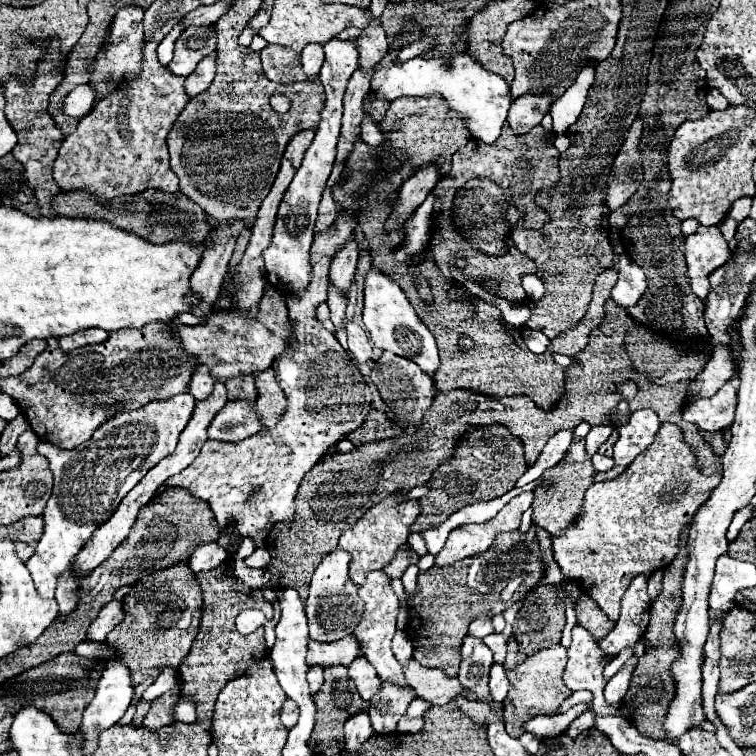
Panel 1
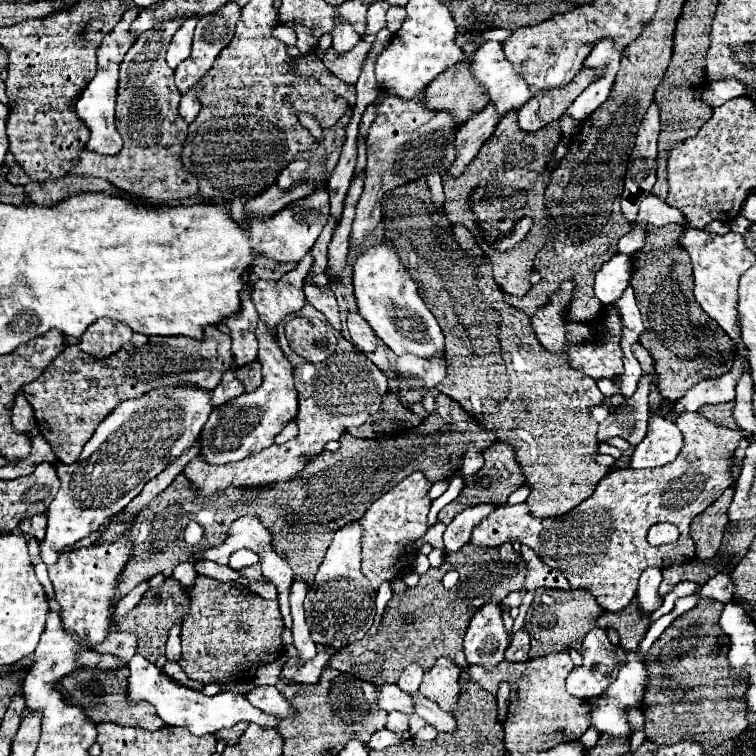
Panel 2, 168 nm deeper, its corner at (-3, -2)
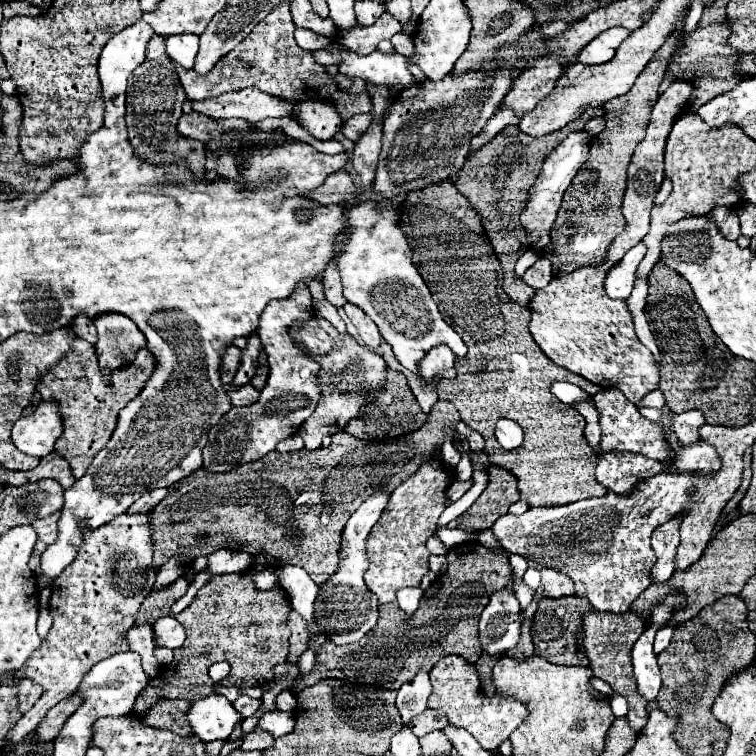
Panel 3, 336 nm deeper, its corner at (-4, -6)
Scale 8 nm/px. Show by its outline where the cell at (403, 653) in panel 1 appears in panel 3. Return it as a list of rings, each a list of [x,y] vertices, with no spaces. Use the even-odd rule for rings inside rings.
[[[417,673],[413,681],[405,683],[397,693],[397,709],[403,725],[409,725],[419,713],[427,709],[427,699],[431,695],[429,673]]]

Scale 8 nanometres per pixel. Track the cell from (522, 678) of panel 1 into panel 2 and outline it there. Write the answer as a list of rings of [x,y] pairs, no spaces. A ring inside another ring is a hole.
[[[566,651],[550,653],[538,659],[528,659],[526,663],[500,663],[490,673],[484,673],[478,665],[468,665],[462,669],[460,679],[478,683],[488,693],[496,695],[502,681],[510,681],[510,707],[508,719],[504,723],[504,743],[510,753],[526,751],[546,751],[564,739],[558,739],[566,731],[566,743],[580,739],[580,735],[590,727],[590,705],[578,697],[572,697],[566,687],[566,673],[574,667]]]

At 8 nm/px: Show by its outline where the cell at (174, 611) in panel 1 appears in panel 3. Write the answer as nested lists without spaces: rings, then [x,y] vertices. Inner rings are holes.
[[[179,577],[177,581],[173,581],[169,587],[151,593],[151,597],[147,597],[147,601],[143,601],[143,609],[139,611],[137,623],[135,625],[143,625],[143,623],[155,623],[159,617],[169,615],[171,605],[185,595],[189,589],[189,581],[185,577]]]

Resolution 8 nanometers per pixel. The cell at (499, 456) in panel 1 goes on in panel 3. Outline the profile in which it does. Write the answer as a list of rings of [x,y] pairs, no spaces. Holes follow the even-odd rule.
[[[491,465],[487,489],[471,505],[471,509],[459,517],[461,529],[469,533],[489,529],[499,517],[507,515],[507,509],[515,501],[519,501],[519,489],[517,489],[515,475],[505,471],[503,467]]]

